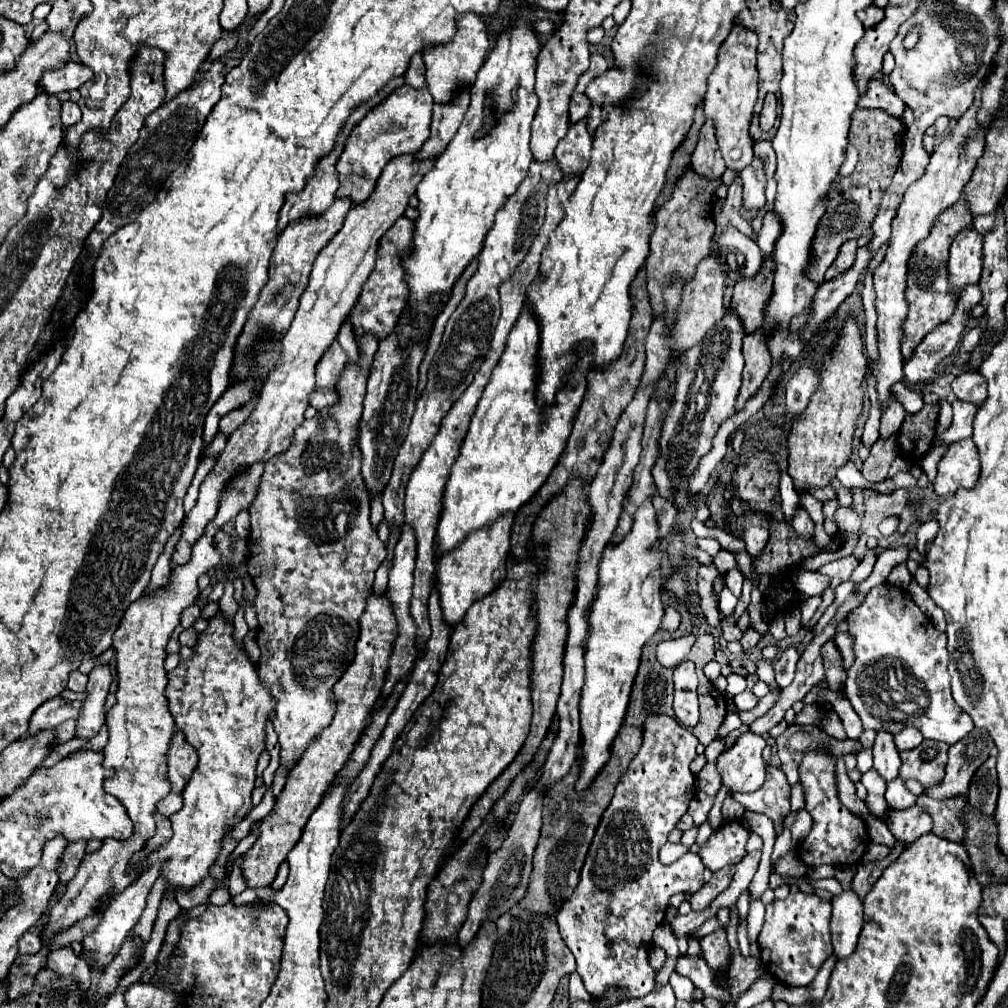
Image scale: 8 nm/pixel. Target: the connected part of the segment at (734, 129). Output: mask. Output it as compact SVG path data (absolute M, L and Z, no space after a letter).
M734 24L728 38L718 52L718 64L708 76L708 92L704 96L704 114L714 120L718 144L724 162L732 170L744 170L752 164L752 138L748 134L754 102L758 98L758 72L756 72L756 46L758 38L742 24Z

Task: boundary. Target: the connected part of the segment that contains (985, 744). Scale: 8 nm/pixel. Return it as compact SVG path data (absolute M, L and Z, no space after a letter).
M974 728L968 736L964 736L960 742L950 746L944 780L926 792L938 800L968 792L974 772L990 756L992 748L994 748L994 742L988 730Z

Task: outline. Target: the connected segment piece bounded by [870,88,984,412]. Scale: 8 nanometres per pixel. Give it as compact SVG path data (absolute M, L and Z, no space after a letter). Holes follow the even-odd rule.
M980 88L976 90L974 104L962 114L958 120L956 130L952 130L932 152L928 170L924 178L916 180L904 194L904 200L892 220L892 236L886 250L884 260L874 270L874 292L876 292L876 314L878 314L878 358L870 362L870 374L876 380L876 392L880 400L880 410L886 412L890 404L896 402L896 396L892 392L894 384L904 380L904 358L900 352L900 344L904 338L904 322L908 318L908 300L906 300L906 280L908 280L908 260L922 240L930 236L930 230L936 222L936 218L950 208L954 202L960 200L960 190L968 184L972 178L972 172L976 168L976 162L984 150L984 134L980 130L980 124L976 122L976 112L980 108ZM962 142L968 142L964 150L958 150Z

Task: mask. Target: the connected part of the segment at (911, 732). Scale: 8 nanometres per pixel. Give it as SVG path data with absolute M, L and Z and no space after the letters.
M908 726L908 728L904 728L900 734L894 736L896 748L898 748L900 752L904 752L904 750L912 750L912 748L920 746L922 740L924 740L924 736L920 734L920 730L916 730L916 726Z

